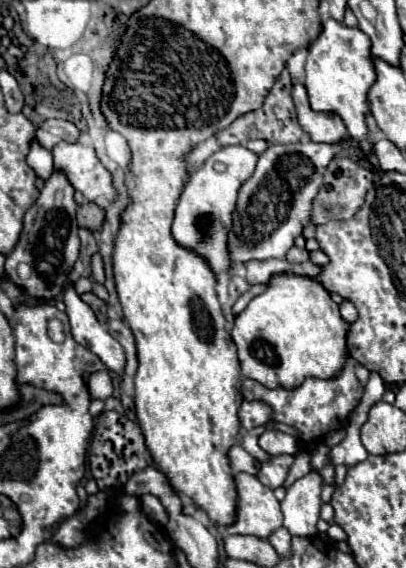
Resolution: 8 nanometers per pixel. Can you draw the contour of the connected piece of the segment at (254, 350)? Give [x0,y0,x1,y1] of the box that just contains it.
[233,274,347,388]

